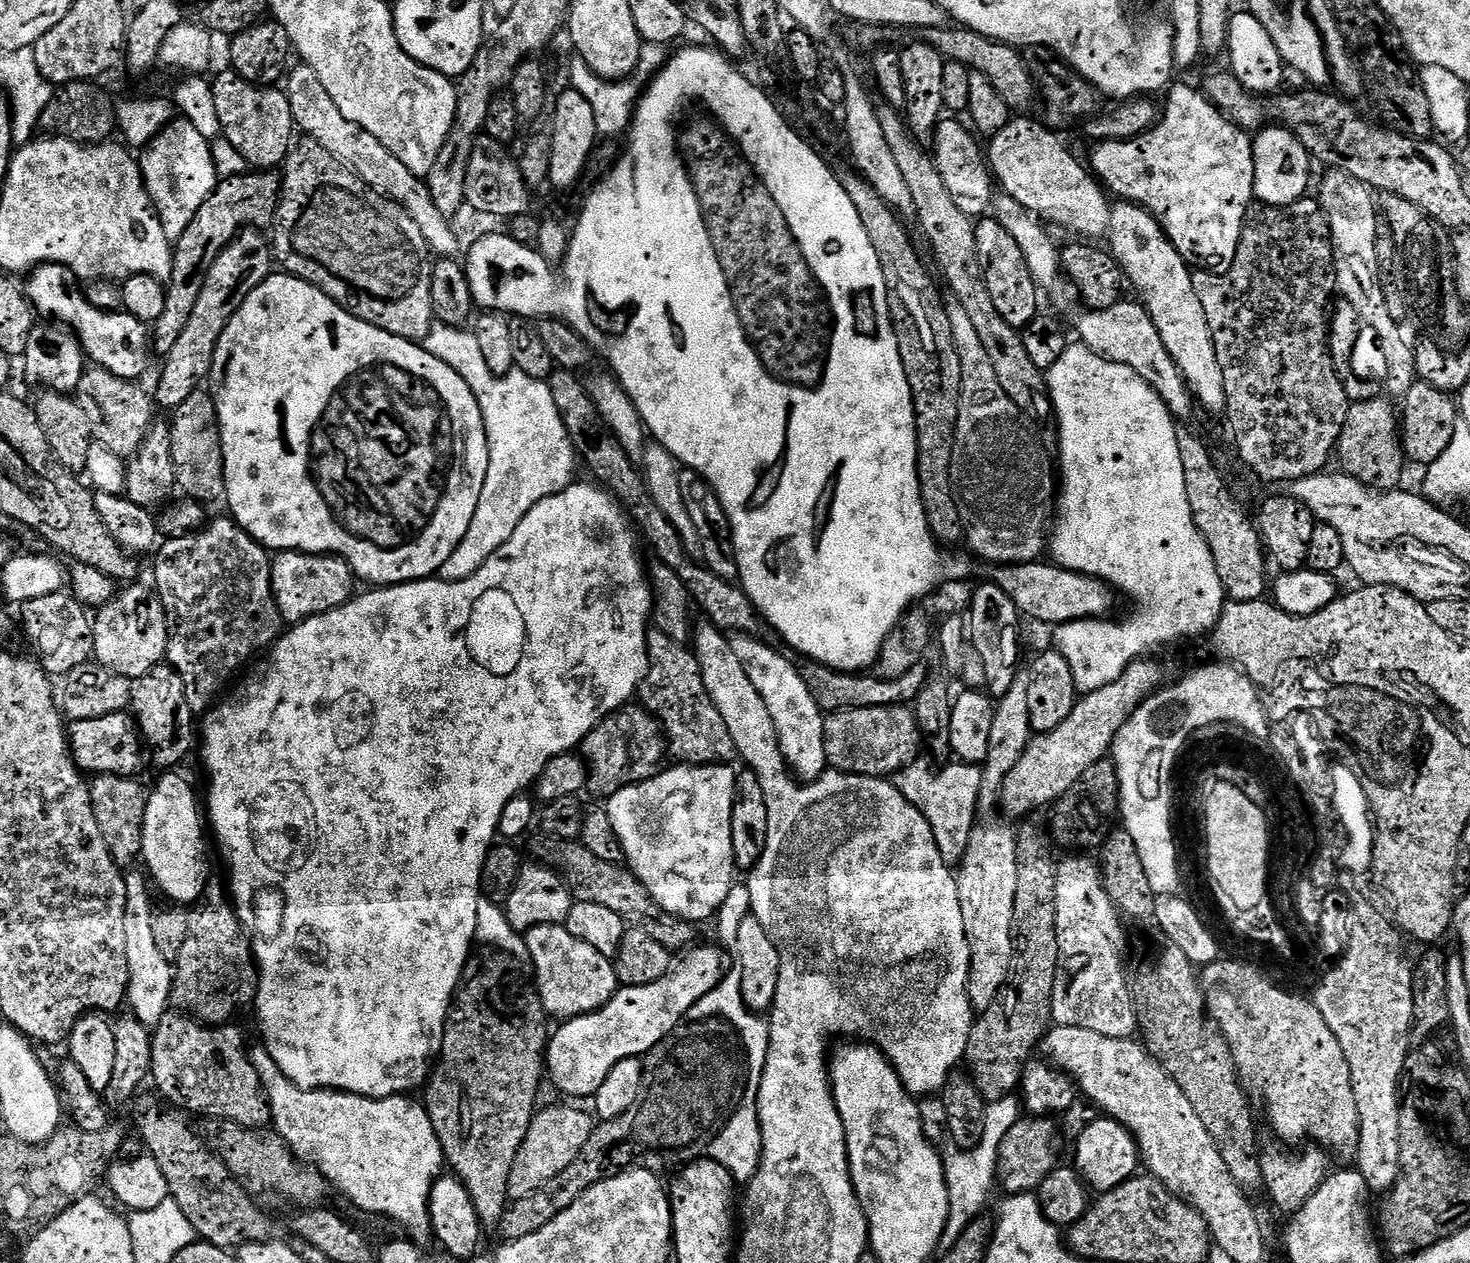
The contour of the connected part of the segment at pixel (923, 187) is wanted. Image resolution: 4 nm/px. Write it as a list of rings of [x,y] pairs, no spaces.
[[[881,103],[876,108],[878,123],[882,126],[882,135],[894,154],[896,165],[899,167],[906,187],[910,189],[910,198],[914,198],[916,210],[915,221],[920,222],[920,228],[932,247],[932,254],[940,266],[940,272],[948,283],[951,297],[962,302],[962,310],[970,317],[974,331],[982,342],[994,370],[998,373],[998,382],[1002,390],[1006,390],[1006,398],[1022,410],[1022,414],[1033,425],[1041,426],[1054,416],[1052,395],[1048,392],[1048,378],[1046,372],[1034,366],[1029,357],[1026,346],[1023,345],[1021,333],[1014,326],[1010,326],[1002,315],[995,309],[994,301],[990,298],[983,278],[982,266],[979,265],[977,243],[975,242],[975,228],[973,217],[967,216],[960,210],[946,190],[946,185],[936,169],[933,153],[923,148],[921,141],[914,135],[910,124],[900,117],[901,113],[889,104]]]

